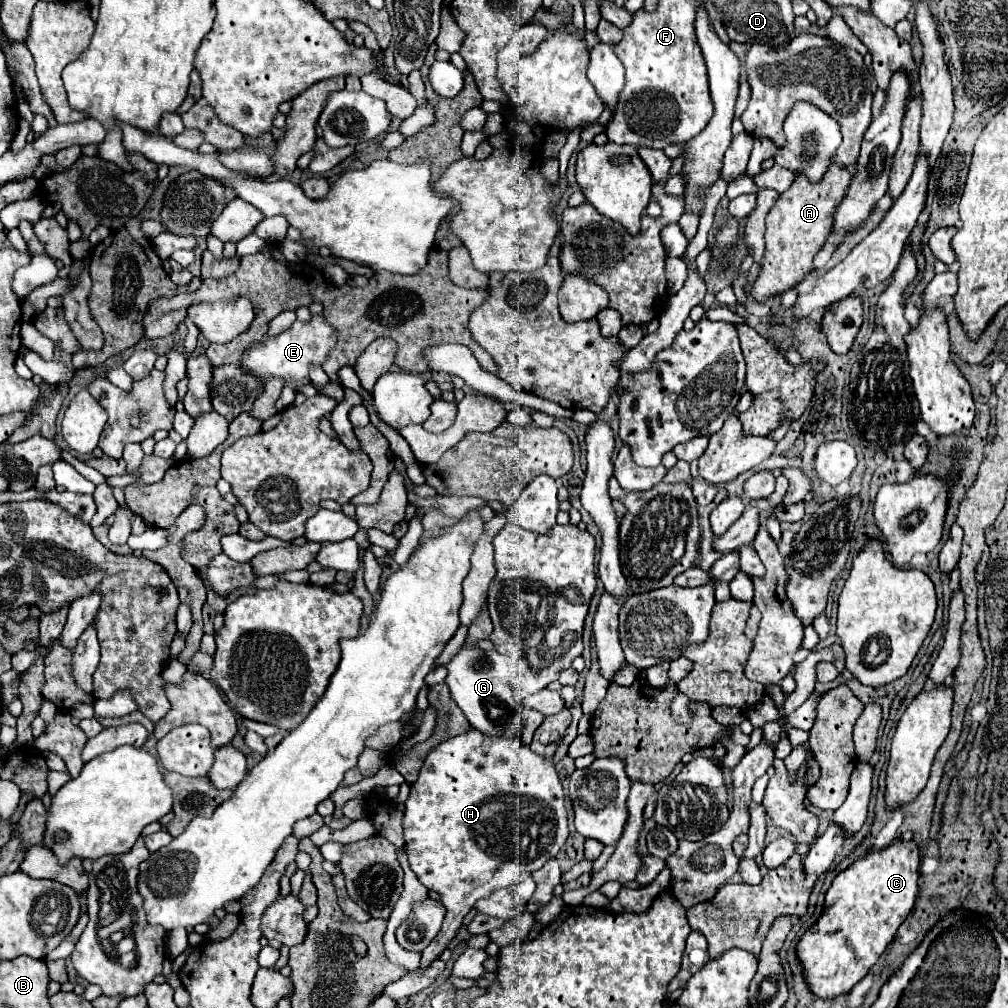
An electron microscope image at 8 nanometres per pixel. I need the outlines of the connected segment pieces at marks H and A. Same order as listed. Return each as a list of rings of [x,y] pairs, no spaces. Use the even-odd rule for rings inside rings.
[[[470,728],[462,736],[448,738],[428,752],[418,780],[410,786],[410,796],[404,806],[402,828],[410,868],[428,890],[434,890],[440,896],[446,906],[442,930],[422,952],[420,968],[430,966],[430,962],[440,956],[448,942],[458,934],[462,918],[472,910],[476,900],[488,898],[494,890],[514,884],[528,872],[528,850],[530,872],[534,872],[560,852],[570,834],[564,790],[554,764],[526,748],[520,740],[484,736],[476,728]]]
[[[832,166],[820,184],[812,184],[810,180],[804,180],[804,176],[798,176],[792,186],[780,194],[766,216],[764,262],[750,290],[750,296],[756,302],[784,294],[786,290],[798,286],[804,276],[814,270],[812,260],[822,250],[828,234],[832,232],[832,208],[836,208],[836,204],[840,204],[840,200],[846,196],[850,180],[852,174],[848,170]]]

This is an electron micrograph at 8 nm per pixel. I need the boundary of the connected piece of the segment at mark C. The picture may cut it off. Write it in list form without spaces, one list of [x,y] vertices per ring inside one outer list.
[[[896,840],[892,846],[868,854],[864,860],[856,860],[848,870],[840,872],[834,878],[826,894],[822,916],[816,920],[816,924],[810,930],[806,930],[806,934],[798,940],[794,948],[796,958],[800,960],[804,970],[804,980],[808,984],[808,990],[816,998],[834,1000],[840,994],[848,994],[878,962],[878,958],[884,954],[886,946],[894,940],[896,930],[900,928],[900,924],[906,920],[906,916],[914,906],[918,894],[918,866],[920,866],[918,846]]]

